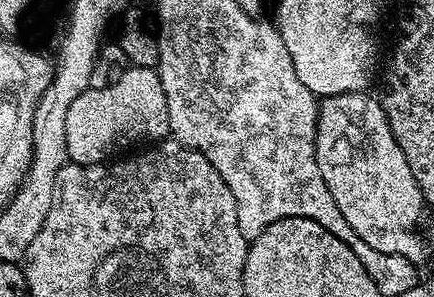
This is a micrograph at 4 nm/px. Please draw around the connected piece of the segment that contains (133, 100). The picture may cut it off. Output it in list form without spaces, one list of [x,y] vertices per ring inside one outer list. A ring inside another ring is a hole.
[[[127,68],[122,78],[111,80],[110,84],[102,89],[89,88],[81,93],[68,107],[68,123],[66,124],[66,156],[75,165],[96,165],[105,162],[111,156],[110,152],[121,141],[130,137],[130,129],[126,126],[126,117],[138,117],[138,137],[142,143],[158,143],[162,136],[170,133],[168,119],[168,103],[164,99],[164,87],[160,83],[154,69]]]

